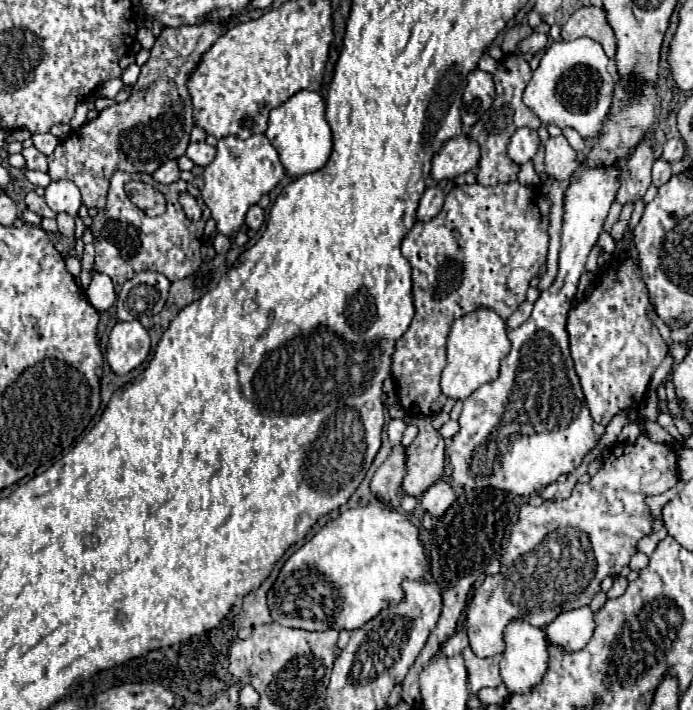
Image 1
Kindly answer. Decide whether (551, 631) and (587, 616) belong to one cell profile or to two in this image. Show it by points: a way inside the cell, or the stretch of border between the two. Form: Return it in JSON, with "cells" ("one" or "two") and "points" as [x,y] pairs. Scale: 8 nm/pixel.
{"cells":"one","points":[[569,627]]}

